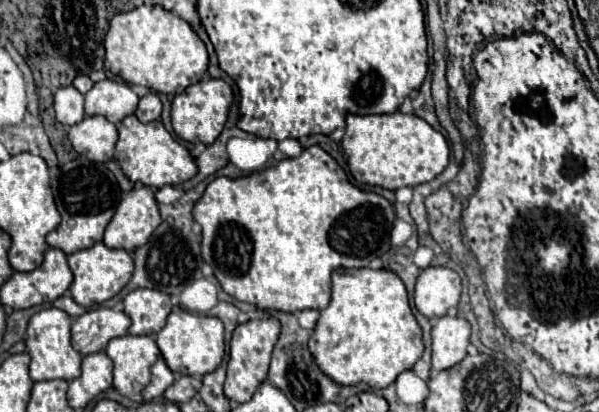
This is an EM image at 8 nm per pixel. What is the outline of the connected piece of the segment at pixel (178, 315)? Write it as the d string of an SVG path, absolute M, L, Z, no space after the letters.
M175 308L167 324L159 330L155 336L155 342L167 362L167 366L175 374L187 374L187 376L205 376L209 372L215 372L223 360L225 354L225 336L223 336L223 322L213 316L193 314L183 308Z

